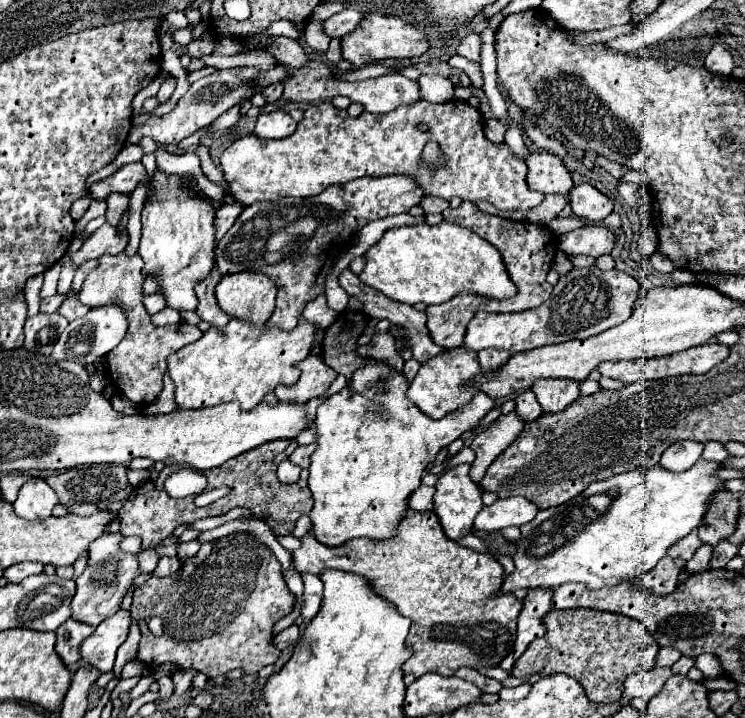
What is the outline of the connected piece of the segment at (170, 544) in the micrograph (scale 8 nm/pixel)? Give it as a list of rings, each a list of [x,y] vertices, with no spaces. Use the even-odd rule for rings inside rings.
[[[169,535],[159,545],[153,547],[153,551],[157,551],[159,555],[167,555],[167,557],[177,557],[177,547],[179,547],[179,539],[175,535]]]

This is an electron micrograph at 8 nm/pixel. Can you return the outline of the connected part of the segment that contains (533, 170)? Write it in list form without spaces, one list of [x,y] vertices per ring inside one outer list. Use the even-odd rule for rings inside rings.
[[[547,151],[531,153],[525,159],[529,173],[527,173],[527,185],[531,191],[539,191],[543,195],[557,193],[567,195],[573,189],[573,179],[563,161]]]

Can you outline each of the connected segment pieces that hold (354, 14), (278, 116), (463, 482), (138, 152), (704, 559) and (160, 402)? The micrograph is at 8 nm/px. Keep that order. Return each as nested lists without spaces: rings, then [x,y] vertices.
[[[343,9],[341,13],[335,13],[333,17],[323,21],[323,33],[327,33],[329,37],[343,37],[355,29],[361,17],[363,15],[355,9]]]
[[[273,111],[273,113],[261,113],[255,121],[253,135],[261,139],[283,139],[289,137],[295,131],[297,123],[291,119],[287,111]]]
[[[459,465],[443,473],[435,485],[435,495],[433,495],[433,505],[435,505],[435,515],[439,517],[439,523],[443,527],[443,533],[451,541],[459,541],[465,535],[473,533],[473,521],[475,515],[481,511],[481,489],[477,483],[471,481],[469,477],[469,465]]]
[[[137,144],[125,145],[125,147],[118,153],[115,160],[111,164],[103,167],[87,179],[87,190],[89,190],[89,188],[94,182],[100,181],[101,179],[105,179],[109,177],[109,175],[115,173],[115,171],[117,171],[119,167],[122,167],[127,163],[140,162],[143,155],[144,153],[142,149]]]
[[[703,544],[690,561],[686,563],[686,568],[690,573],[700,573],[710,569],[710,560],[713,548],[708,544]]]
[[[165,375],[165,379],[163,379],[163,381],[165,381],[165,387],[163,387],[161,395],[159,395],[153,403],[149,403],[147,407],[143,407],[143,409],[141,409],[145,415],[169,413],[169,409],[175,409],[175,403],[173,403],[173,391],[175,391],[173,381],[171,381],[171,377],[169,377],[169,375]]]

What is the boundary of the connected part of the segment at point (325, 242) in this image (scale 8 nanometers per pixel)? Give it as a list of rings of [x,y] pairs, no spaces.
[[[385,175],[333,185],[315,197],[283,197],[275,203],[253,203],[243,209],[233,227],[217,243],[217,269],[221,275],[251,271],[273,279],[277,287],[277,307],[267,327],[293,331],[305,305],[325,293],[329,273],[357,233],[375,219],[407,213],[413,205],[419,205],[421,197],[423,191],[413,179],[405,175]]]

